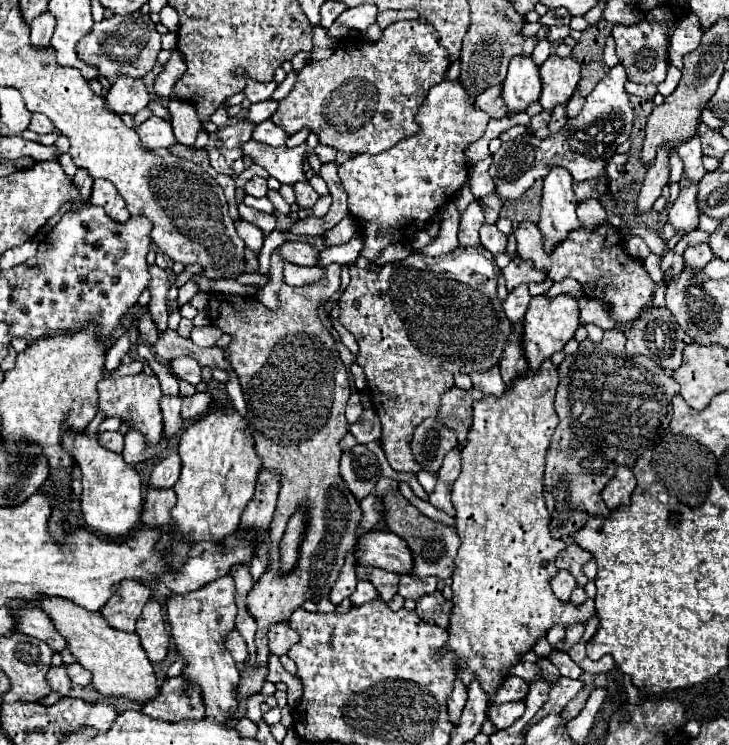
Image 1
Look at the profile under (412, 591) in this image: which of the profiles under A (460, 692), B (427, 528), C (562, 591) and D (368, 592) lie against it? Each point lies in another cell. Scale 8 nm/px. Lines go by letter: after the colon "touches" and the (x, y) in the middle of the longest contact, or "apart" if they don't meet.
A: apart
B: touches (424, 576)
C: apart
D: apart

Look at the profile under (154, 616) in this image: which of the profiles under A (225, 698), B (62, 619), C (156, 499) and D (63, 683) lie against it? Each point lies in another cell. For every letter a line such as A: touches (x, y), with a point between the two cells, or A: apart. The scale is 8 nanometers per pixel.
A: touches (169, 636)
B: touches (143, 647)
C: apart
D: apart

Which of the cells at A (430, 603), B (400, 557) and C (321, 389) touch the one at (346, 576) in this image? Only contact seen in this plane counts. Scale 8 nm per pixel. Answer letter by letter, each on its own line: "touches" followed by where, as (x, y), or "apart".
A: apart
B: touches (354, 558)
C: touches (340, 572)

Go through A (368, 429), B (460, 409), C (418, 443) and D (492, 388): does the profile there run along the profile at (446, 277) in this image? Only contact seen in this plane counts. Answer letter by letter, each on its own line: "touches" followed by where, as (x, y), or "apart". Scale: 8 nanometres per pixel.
A: touches (379, 421)
B: touches (440, 398)
C: touches (411, 441)
D: touches (484, 371)

